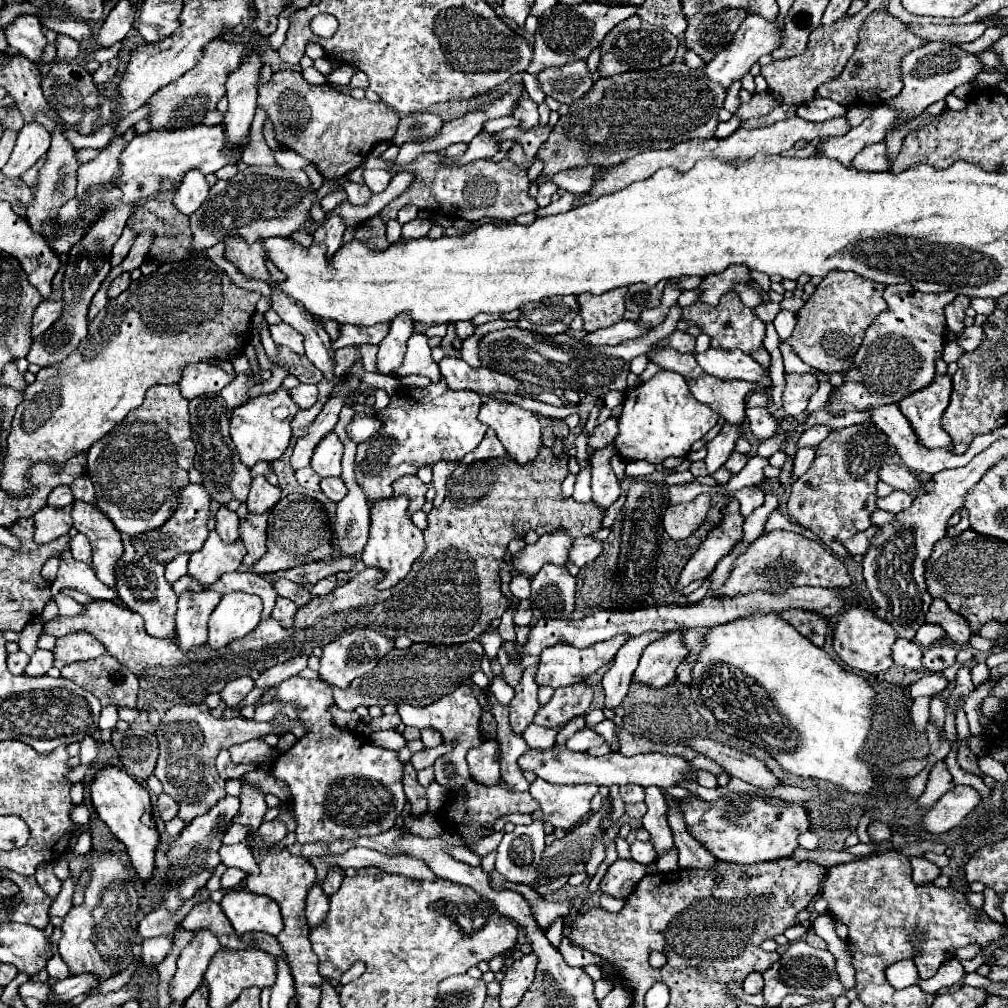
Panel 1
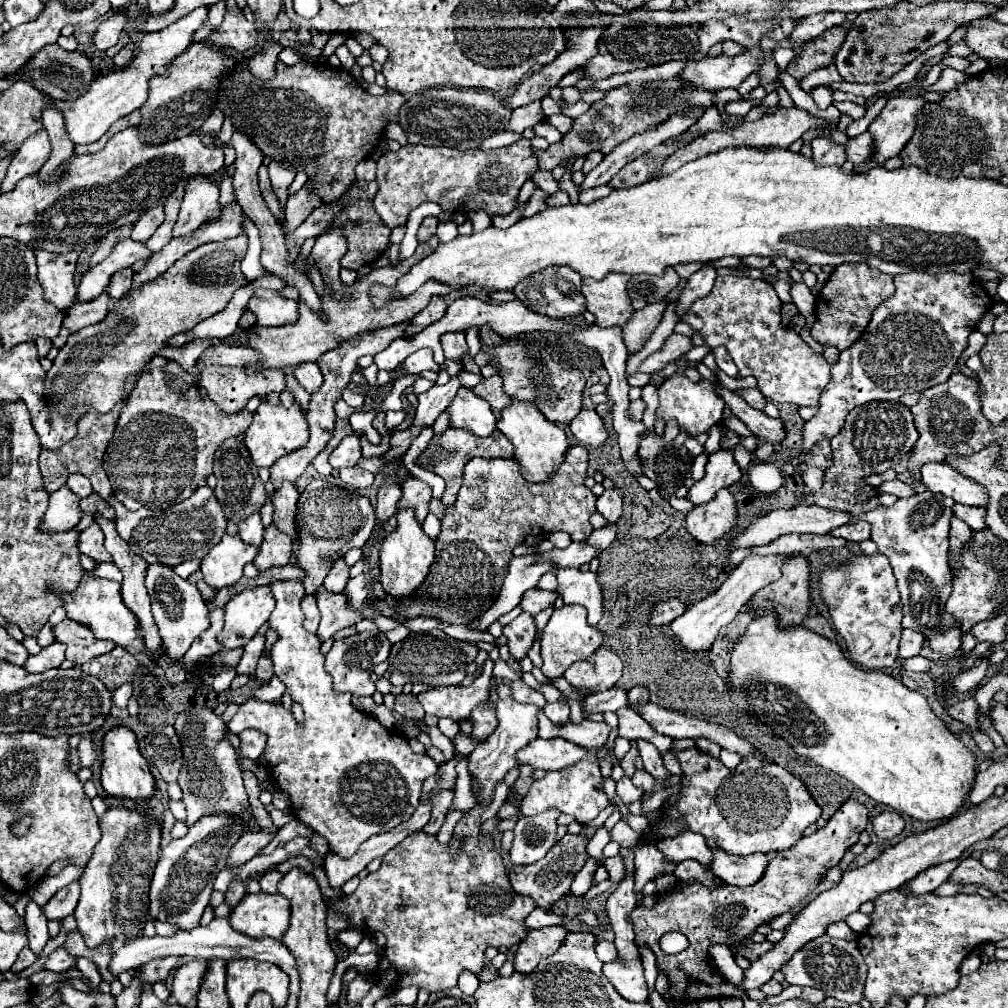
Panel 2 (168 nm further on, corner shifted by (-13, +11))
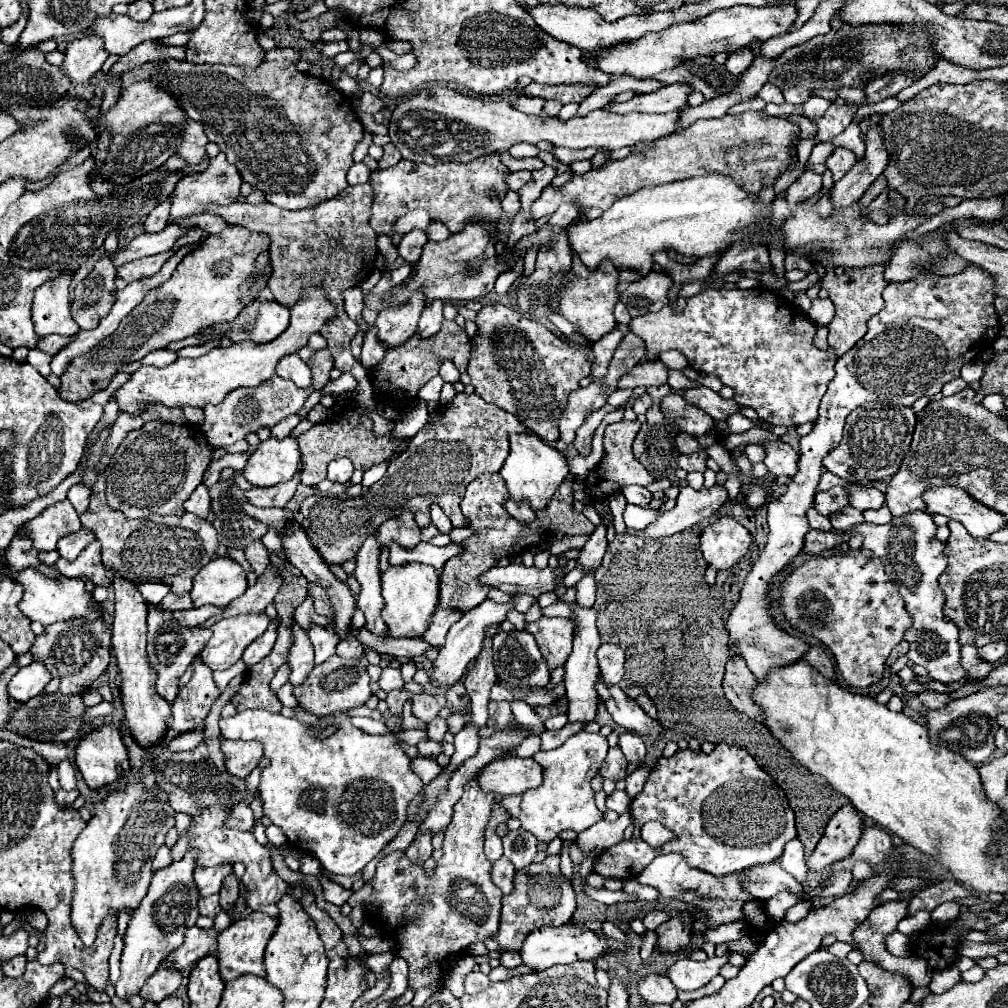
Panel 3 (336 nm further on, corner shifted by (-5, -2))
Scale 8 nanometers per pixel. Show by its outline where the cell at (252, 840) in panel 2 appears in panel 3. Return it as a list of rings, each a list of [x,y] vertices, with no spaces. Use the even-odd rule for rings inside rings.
[[[218,864],[218,866],[210,866],[210,868],[200,868],[200,870],[196,870],[196,886],[202,892],[202,896],[218,894],[224,878],[230,876],[232,872],[234,872],[232,864]]]

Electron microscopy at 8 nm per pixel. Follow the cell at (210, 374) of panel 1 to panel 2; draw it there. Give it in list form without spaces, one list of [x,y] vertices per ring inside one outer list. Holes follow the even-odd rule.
[[[206,367],[202,371],[200,387],[208,391],[208,397],[218,405],[218,409],[226,415],[236,415],[244,411],[246,403],[252,397],[266,397],[268,393],[286,391],[286,377],[280,369],[274,371],[260,371],[260,375],[244,375],[242,367]]]

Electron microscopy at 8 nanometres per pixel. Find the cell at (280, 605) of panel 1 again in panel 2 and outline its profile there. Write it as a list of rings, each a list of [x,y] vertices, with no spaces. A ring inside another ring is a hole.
[[[304,597],[304,599],[302,599],[302,607],[304,607],[304,613],[306,613],[304,627],[306,627],[310,633],[316,633],[318,623],[320,623],[320,611],[318,611],[316,599],[314,599],[314,597]]]

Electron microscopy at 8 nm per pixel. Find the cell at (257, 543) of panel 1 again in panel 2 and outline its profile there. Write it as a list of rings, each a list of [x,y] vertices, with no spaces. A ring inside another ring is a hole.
[[[270,525],[264,533],[264,543],[260,547],[254,565],[258,571],[266,571],[270,567],[284,567],[292,557],[292,539],[284,535],[280,529]]]

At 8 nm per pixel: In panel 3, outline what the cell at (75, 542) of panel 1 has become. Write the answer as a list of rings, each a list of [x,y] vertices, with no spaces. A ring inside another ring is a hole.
[[[98,540],[90,542],[78,554],[78,558],[72,562],[66,558],[60,558],[56,562],[56,568],[68,578],[90,578],[98,586],[110,586],[110,582],[112,582],[110,572],[106,572],[104,564],[100,560],[100,542]]]

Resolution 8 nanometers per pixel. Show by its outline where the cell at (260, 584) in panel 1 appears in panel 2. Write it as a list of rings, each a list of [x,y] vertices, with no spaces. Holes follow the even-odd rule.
[[[276,581],[276,583],[272,583],[272,593],[274,593],[274,599],[276,599],[276,609],[274,609],[274,613],[270,615],[270,621],[268,621],[268,623],[270,623],[270,629],[278,631],[280,639],[278,639],[276,645],[272,647],[270,659],[274,661],[274,671],[276,671],[276,675],[278,675],[286,685],[290,685],[290,689],[292,689],[292,699],[298,701],[298,703],[304,707],[304,719],[302,719],[302,723],[298,723],[298,721],[294,719],[292,711],[286,709],[282,703],[266,703],[266,701],[258,701],[258,699],[248,699],[246,703],[240,705],[238,713],[230,719],[228,731],[230,731],[230,733],[238,733],[238,731],[244,731],[244,729],[248,729],[248,727],[254,727],[254,729],[264,731],[264,733],[268,735],[264,757],[266,757],[266,761],[270,763],[270,775],[272,775],[272,779],[276,781],[276,785],[290,797],[290,803],[292,803],[292,809],[294,809],[296,817],[298,817],[304,825],[308,825],[310,829],[314,829],[316,833],[320,833],[320,835],[330,843],[330,849],[332,849],[334,853],[338,853],[342,859],[350,859],[350,857],[356,853],[358,845],[362,845],[366,839],[370,839],[372,835],[380,835],[380,833],[384,833],[384,831],[390,831],[392,827],[396,827],[396,825],[400,825],[404,819],[408,819],[408,815],[412,815],[412,811],[416,809],[416,803],[420,803],[422,783],[438,771],[438,763],[436,763],[434,759],[430,759],[428,755],[414,755],[412,749],[410,749],[410,745],[408,745],[408,741],[406,741],[406,737],[402,737],[402,735],[396,733],[396,731],[384,729],[372,715],[366,715],[366,713],[354,709],[354,707],[352,707],[352,699],[350,699],[348,693],[336,693],[336,691],[332,691],[332,677],[330,677],[328,673],[324,673],[324,655],[322,655],[322,651],[320,651],[320,645],[322,645],[322,643],[320,643],[320,639],[318,639],[314,633],[308,633],[308,631],[304,629],[304,613],[302,613],[302,609],[300,609],[300,601],[302,601],[302,597],[304,597],[304,587],[302,587],[302,583],[300,583],[300,581]]]

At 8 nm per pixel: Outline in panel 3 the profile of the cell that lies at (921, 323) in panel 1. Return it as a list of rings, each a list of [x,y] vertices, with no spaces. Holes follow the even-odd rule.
[[[970,266],[964,272],[954,274],[954,276],[934,276],[930,272],[928,274],[922,272],[922,276],[916,276],[914,280],[904,282],[904,284],[888,284],[882,292],[882,298],[884,298],[886,306],[868,320],[868,332],[864,334],[864,338],[860,342],[856,342],[856,346],[848,354],[838,358],[838,362],[834,366],[836,376],[828,384],[828,390],[820,402],[820,416],[814,422],[812,432],[800,438],[798,472],[796,472],[796,476],[790,478],[788,492],[768,504],[768,526],[770,526],[768,542],[766,542],[762,554],[758,556],[758,560],[754,562],[754,566],[742,586],[740,600],[732,608],[728,624],[726,624],[730,642],[740,650],[740,656],[746,660],[748,668],[752,670],[752,674],[756,678],[764,676],[768,672],[768,668],[772,668],[772,666],[790,664],[794,660],[800,660],[804,656],[804,650],[808,650],[808,644],[802,638],[790,636],[786,630],[782,630],[776,624],[772,610],[770,610],[770,594],[768,592],[770,592],[772,578],[780,570],[784,570],[804,548],[804,536],[810,530],[806,510],[814,502],[816,484],[818,484],[822,468],[824,468],[822,466],[824,456],[840,444],[846,416],[852,410],[856,410],[858,406],[862,406],[866,402],[874,402],[874,400],[878,400],[882,404],[892,404],[892,406],[912,406],[922,396],[934,398],[936,394],[940,394],[942,386],[946,382],[958,378],[960,368],[966,362],[972,362],[974,358],[978,358],[1000,332],[998,314],[994,310],[994,298],[996,298],[994,282],[992,282],[992,276],[978,266]]]

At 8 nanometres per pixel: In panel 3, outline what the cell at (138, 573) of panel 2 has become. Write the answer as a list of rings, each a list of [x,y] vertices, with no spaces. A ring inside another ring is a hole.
[[[112,572],[112,586],[116,596],[116,612],[114,612],[114,628],[112,628],[112,648],[116,652],[118,670],[122,674],[122,704],[126,710],[126,724],[140,746],[156,744],[168,730],[170,704],[158,696],[156,692],[156,670],[148,662],[146,654],[146,600],[142,598],[138,584],[132,580],[124,580],[124,576],[116,576]]]

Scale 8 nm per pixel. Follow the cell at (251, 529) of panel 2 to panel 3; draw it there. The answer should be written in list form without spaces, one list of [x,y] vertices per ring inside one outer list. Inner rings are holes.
[[[252,540],[252,544],[248,544],[248,548],[244,548],[244,558],[250,562],[252,570],[260,576],[264,572],[264,568],[270,564],[268,560],[268,550],[260,540]]]

